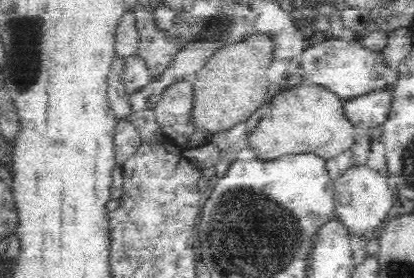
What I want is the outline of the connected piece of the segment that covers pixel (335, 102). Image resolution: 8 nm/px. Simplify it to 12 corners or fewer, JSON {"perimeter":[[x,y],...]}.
{"perimeter":[[286,87],[248,133],[259,160],[333,160],[363,134],[343,101]]}

